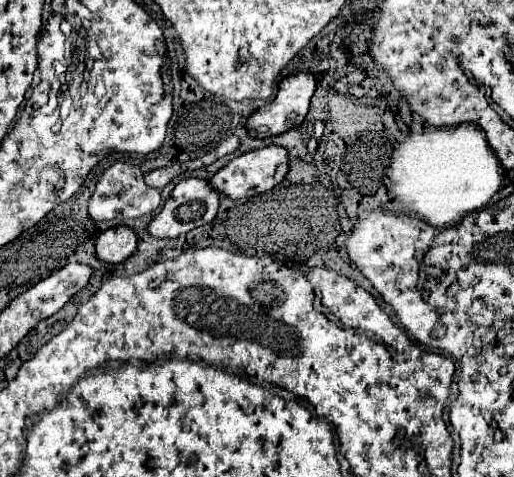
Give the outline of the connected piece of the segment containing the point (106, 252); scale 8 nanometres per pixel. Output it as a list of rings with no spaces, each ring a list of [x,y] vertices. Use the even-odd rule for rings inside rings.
[[[114,226],[96,240],[96,256],[102,262],[118,264],[130,258],[138,248],[138,234],[130,226]]]

